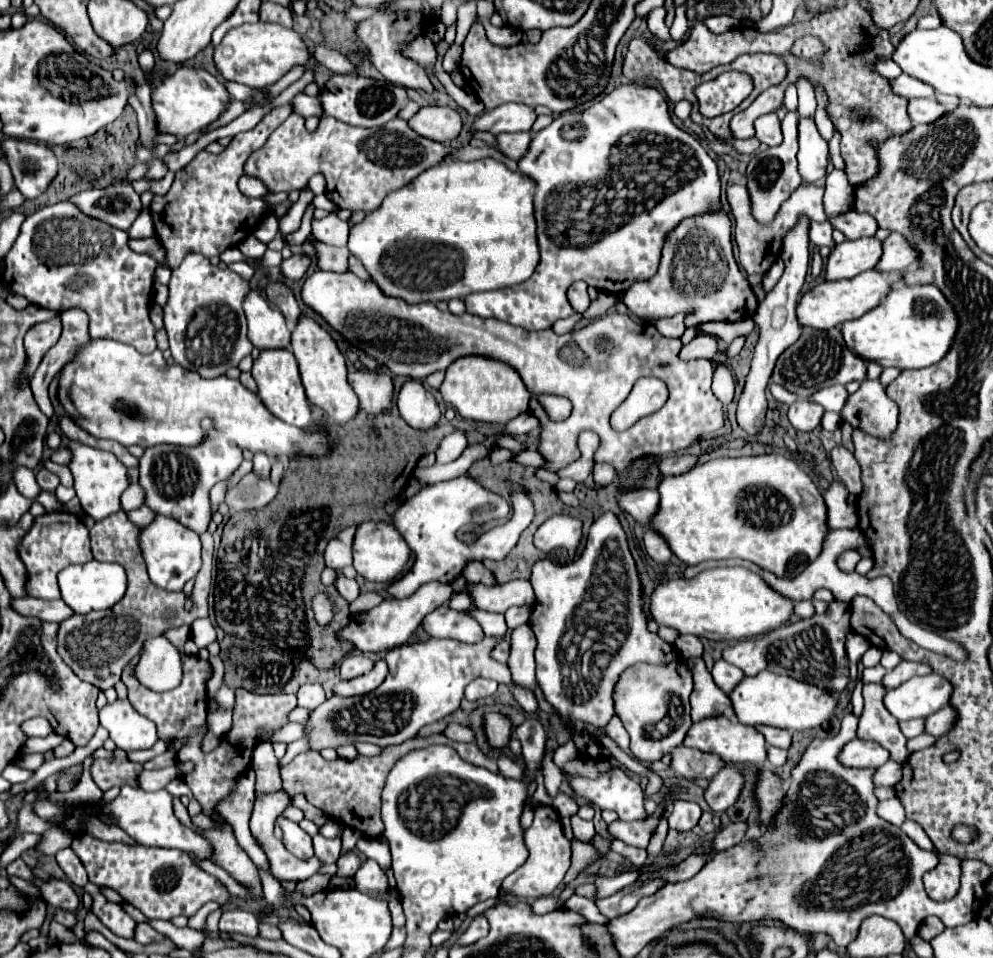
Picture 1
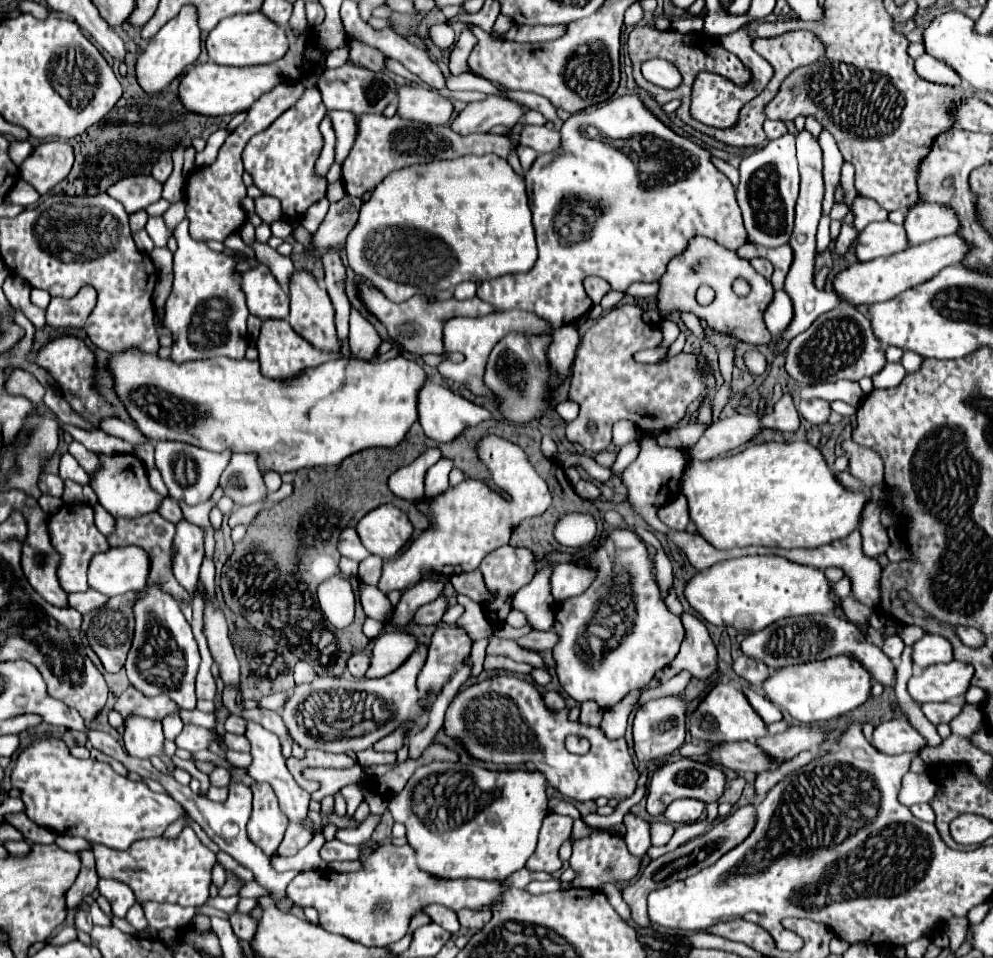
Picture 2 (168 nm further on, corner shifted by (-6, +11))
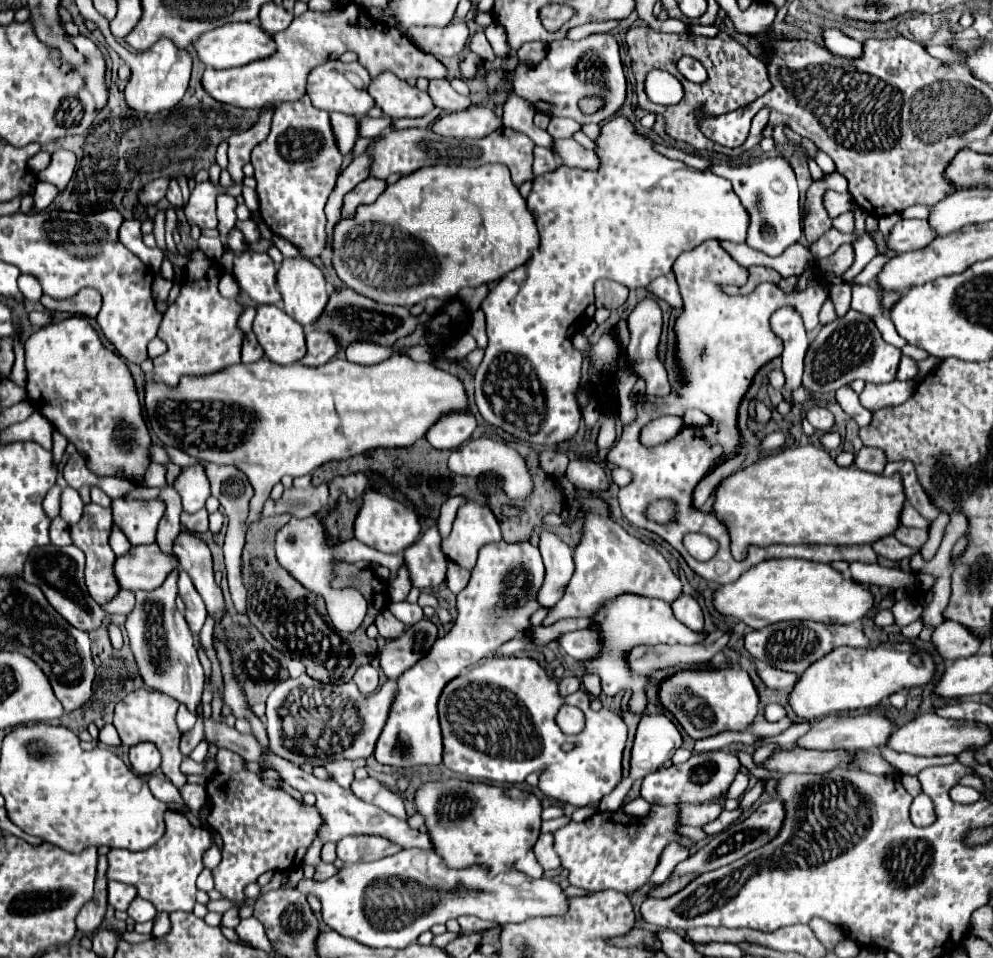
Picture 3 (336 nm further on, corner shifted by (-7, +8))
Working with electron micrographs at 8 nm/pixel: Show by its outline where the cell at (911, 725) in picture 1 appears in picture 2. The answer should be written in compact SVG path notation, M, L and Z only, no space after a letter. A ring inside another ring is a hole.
M954 701L954 703L926 703L926 705L922 705L922 711L934 725L940 725L940 723L948 723L954 715L958 715L962 711L962 703L958 703L958 701Z

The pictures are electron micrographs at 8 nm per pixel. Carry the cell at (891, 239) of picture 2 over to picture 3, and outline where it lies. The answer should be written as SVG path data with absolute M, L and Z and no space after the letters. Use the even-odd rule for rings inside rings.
M913 218L913 220L897 222L885 240L889 252L901 254L901 252L925 248L927 244L931 244L933 238L935 238L935 230L931 228L931 224L927 220Z

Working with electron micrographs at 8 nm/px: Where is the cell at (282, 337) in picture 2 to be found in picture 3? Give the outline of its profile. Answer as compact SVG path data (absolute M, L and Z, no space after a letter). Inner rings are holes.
M257 306L253 332L271 362L297 362L305 356L305 330L279 306Z

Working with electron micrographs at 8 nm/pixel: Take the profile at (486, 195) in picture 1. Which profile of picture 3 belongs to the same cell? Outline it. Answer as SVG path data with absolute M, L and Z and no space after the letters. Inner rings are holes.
M485 164L479 168L429 166L429 168L421 168L413 174L407 174L401 180L397 180L395 184L389 184L387 190L373 204L361 204L361 208L357 208L353 218L339 218L339 222L333 228L331 240L333 240L333 270L351 290L355 290L357 294L363 294L371 300L377 300L383 304L399 304L405 308L411 308L427 298L451 300L465 286L481 286L481 284L495 282L495 280L503 278L507 272L511 272L513 268L525 264L529 260L529 256L539 248L539 232L535 228L535 220L533 220L531 212L527 210L525 200L519 194L517 186L513 184L513 180L507 172L507 166L503 166L503 164Z

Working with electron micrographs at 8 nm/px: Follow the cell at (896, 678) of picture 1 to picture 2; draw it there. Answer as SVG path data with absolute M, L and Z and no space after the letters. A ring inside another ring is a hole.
M924 635L918 643L912 645L912 663L918 669L950 661L952 661L952 647L940 635Z

